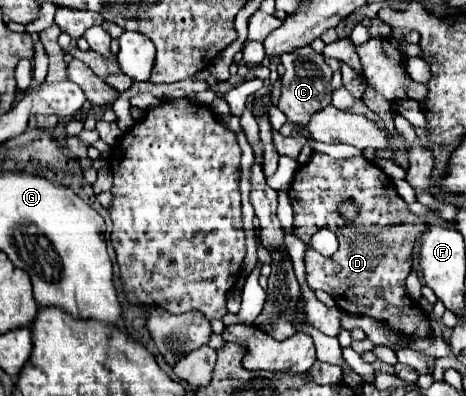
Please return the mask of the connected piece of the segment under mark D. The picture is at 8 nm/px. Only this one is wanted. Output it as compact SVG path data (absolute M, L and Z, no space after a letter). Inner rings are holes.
M314 151L310 161L296 171L296 177L292 181L288 197L290 197L292 209L294 209L294 235L298 239L302 239L306 245L310 245L310 239L318 229L332 229L336 233L336 237L340 239L340 249L332 257L324 257L318 251L314 251L312 247L306 249L304 263L306 263L308 287L312 291L322 289L322 291L330 293L334 297L338 309L342 309L344 313L372 317L372 319L384 323L392 333L398 333L398 335L408 337L408 339L428 339L430 337L428 313L424 313L420 309L420 305L416 305L416 301L412 301L410 297L408 297L408 305L404 303L406 277L408 277L410 267L412 267L412 249L414 249L416 237L422 229L408 229L408 231L406 229L394 229L394 227L416 227L416 225L420 225L418 219L422 219L422 217L416 217L414 213L410 213L406 201L396 193L394 181L380 167L376 167L372 161L364 159L362 155L352 157L352 159L332 159L326 153ZM342 201L354 201L356 203L356 207L358 207L356 219L350 221L338 213L338 203L342 203ZM384 239L392 239L392 245L384 245ZM376 289L382 289L382 295L378 295Z

